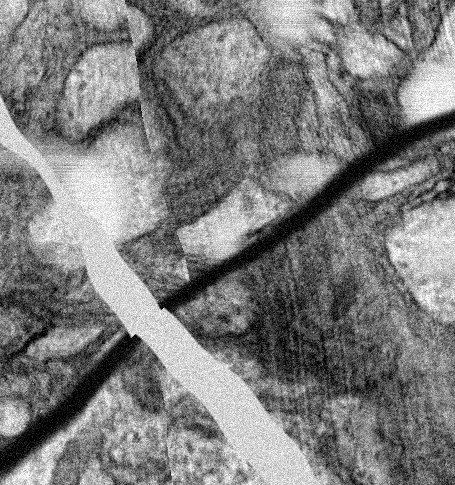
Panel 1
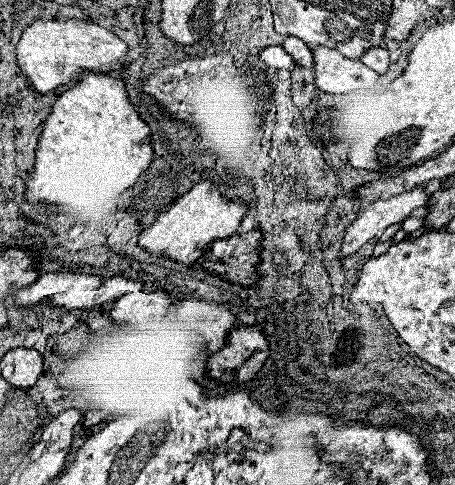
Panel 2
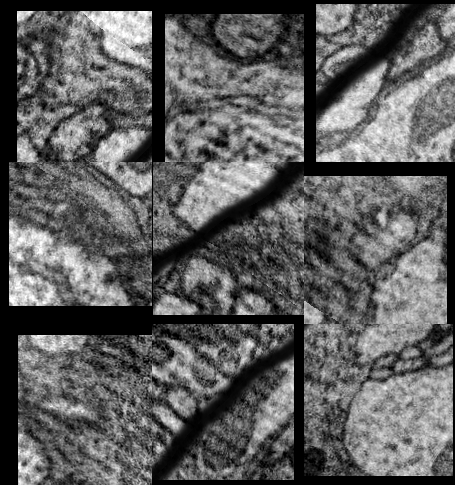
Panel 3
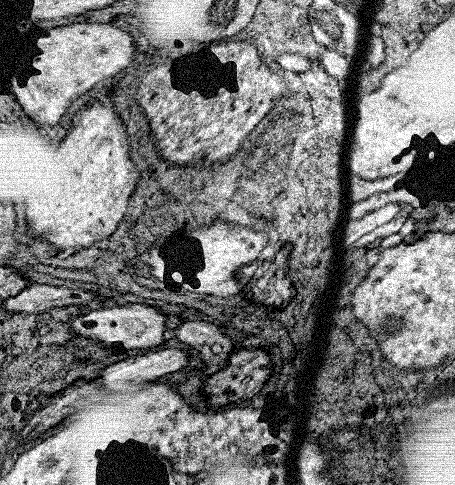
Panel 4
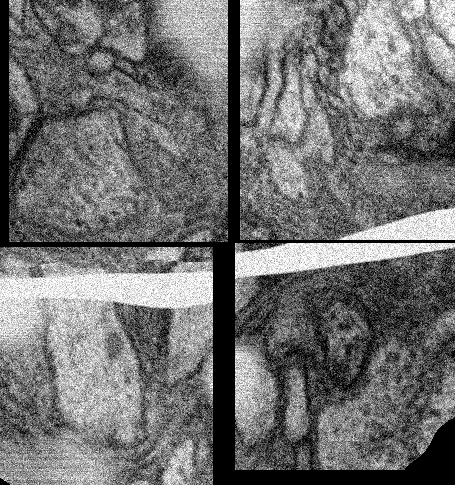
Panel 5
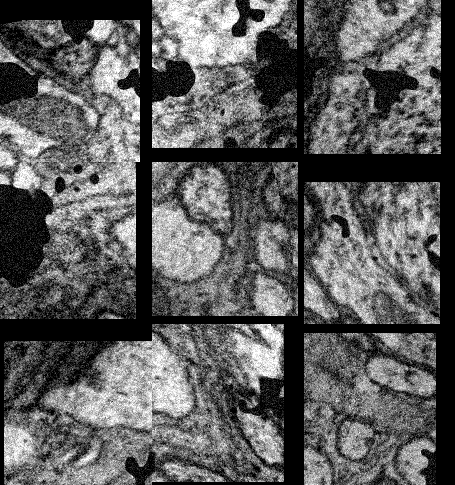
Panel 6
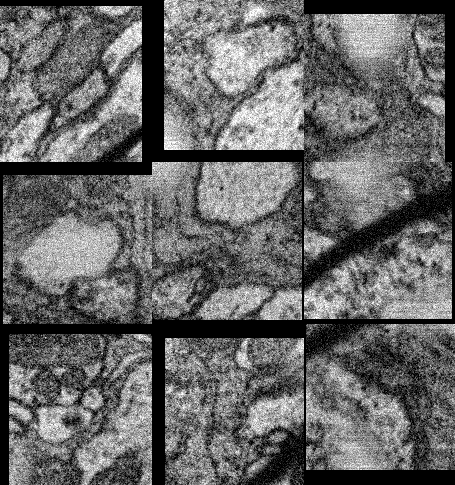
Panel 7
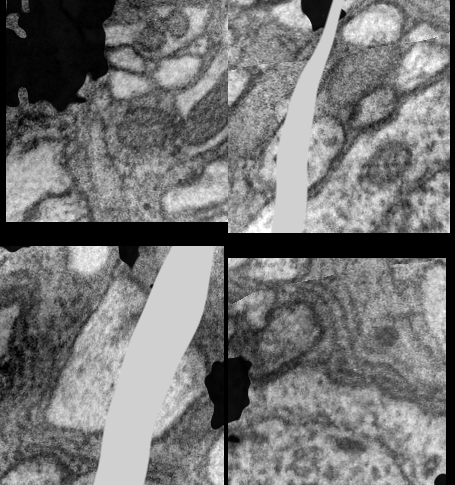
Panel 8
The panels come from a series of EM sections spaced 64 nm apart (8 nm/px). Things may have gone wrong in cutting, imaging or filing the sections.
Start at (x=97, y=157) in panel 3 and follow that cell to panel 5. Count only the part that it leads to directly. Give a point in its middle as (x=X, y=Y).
(x=176, y=478)

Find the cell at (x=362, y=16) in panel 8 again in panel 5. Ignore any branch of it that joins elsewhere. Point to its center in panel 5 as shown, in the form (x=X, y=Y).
(x=257, y=405)

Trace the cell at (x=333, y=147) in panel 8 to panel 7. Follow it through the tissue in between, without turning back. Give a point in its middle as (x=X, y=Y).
(x=20, y=145)

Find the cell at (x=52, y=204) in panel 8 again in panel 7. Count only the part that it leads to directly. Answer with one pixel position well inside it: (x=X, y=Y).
(x=111, y=302)

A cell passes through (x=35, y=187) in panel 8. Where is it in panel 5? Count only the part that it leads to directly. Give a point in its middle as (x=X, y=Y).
(x=196, y=321)

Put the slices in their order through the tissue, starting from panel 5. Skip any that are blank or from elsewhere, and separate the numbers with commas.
5, 4, 1, 2, 7, 3, 6, 8

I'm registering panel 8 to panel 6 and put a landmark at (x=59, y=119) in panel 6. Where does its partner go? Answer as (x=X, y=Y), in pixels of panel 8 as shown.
(x=200, y=126)

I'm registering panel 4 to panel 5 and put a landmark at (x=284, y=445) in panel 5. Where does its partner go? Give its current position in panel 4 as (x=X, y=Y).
(x=79, y=375)

